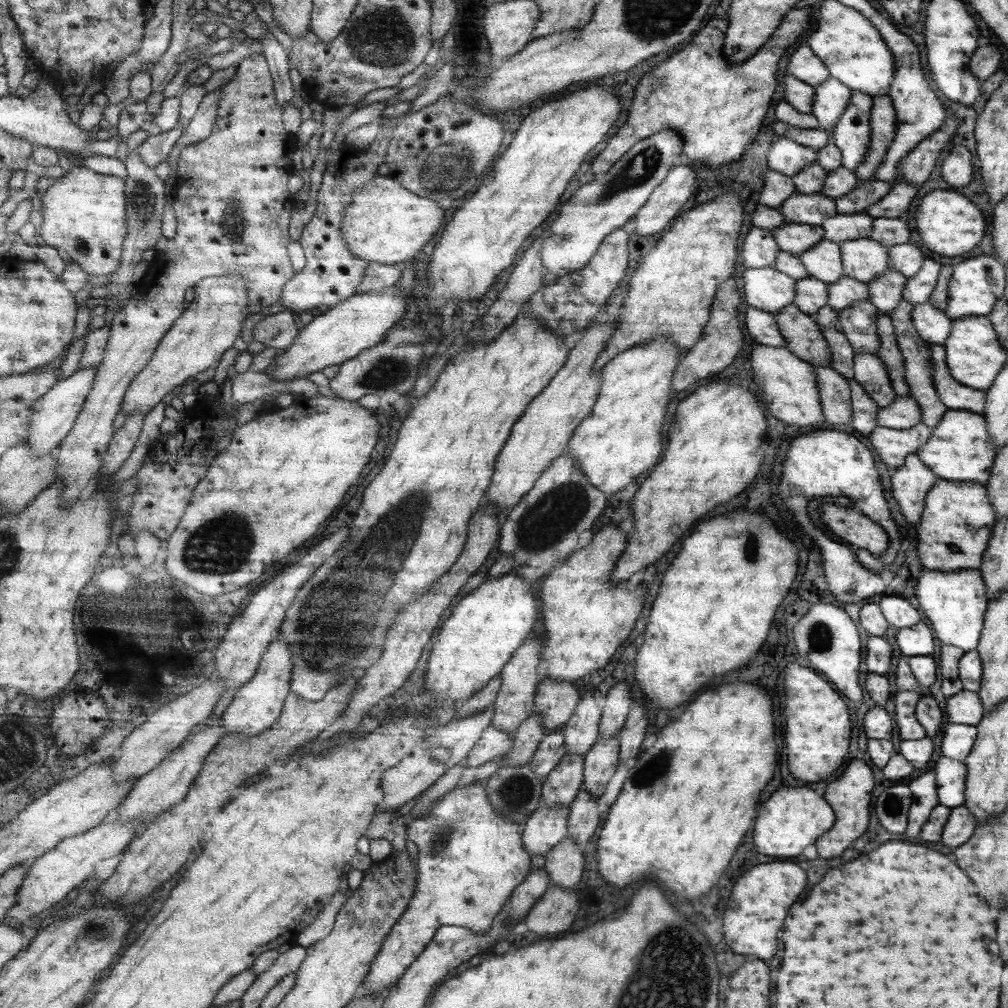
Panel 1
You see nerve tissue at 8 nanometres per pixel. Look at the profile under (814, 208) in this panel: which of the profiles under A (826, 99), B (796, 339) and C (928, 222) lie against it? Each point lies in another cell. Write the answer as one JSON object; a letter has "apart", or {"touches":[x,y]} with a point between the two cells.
{"A":"apart","B":"apart","C":"apart"}

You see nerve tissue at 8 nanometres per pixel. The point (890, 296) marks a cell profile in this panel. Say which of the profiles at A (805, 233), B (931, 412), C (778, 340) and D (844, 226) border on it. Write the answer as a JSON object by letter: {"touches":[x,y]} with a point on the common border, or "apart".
{"A":"apart","B":{"touches":[895,306]},"C":"apart","D":"apart"}

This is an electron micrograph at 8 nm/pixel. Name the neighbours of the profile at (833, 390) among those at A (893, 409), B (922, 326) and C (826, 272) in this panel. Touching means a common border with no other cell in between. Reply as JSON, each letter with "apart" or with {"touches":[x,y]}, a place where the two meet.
{"A":"apart","B":"apart","C":"apart"}

